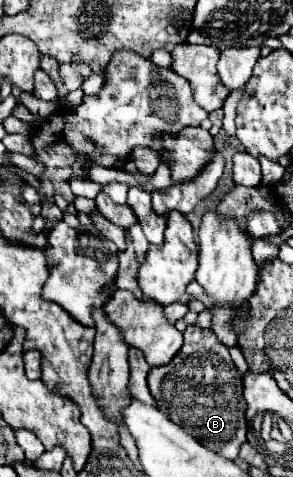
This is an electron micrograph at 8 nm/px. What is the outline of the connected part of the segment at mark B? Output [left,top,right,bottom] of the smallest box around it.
[148,324,246,460]

